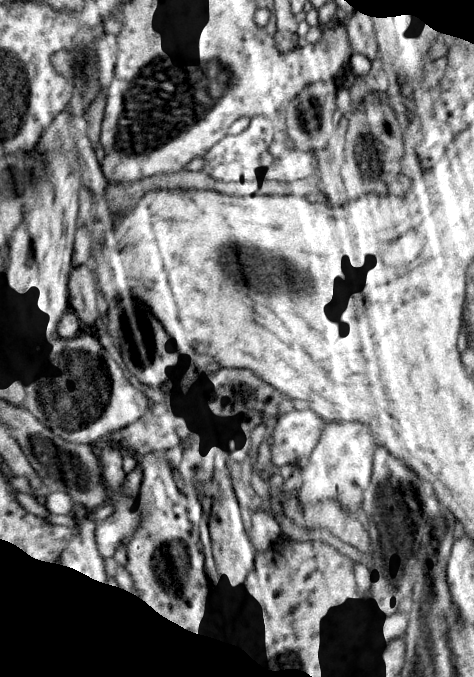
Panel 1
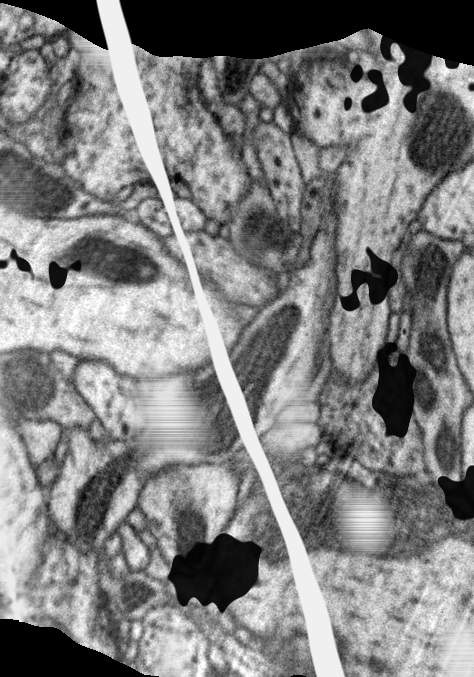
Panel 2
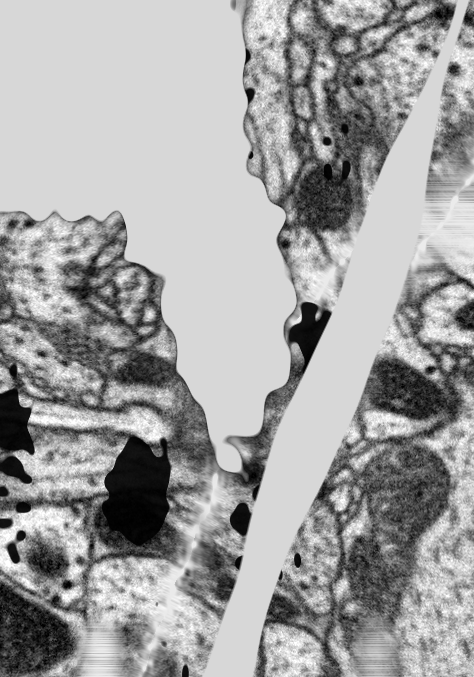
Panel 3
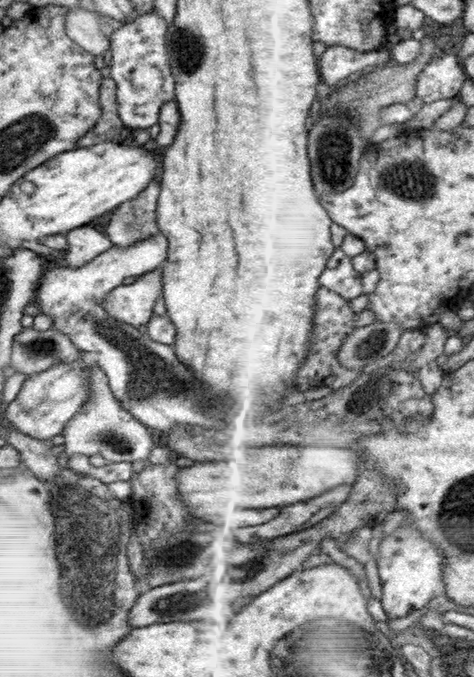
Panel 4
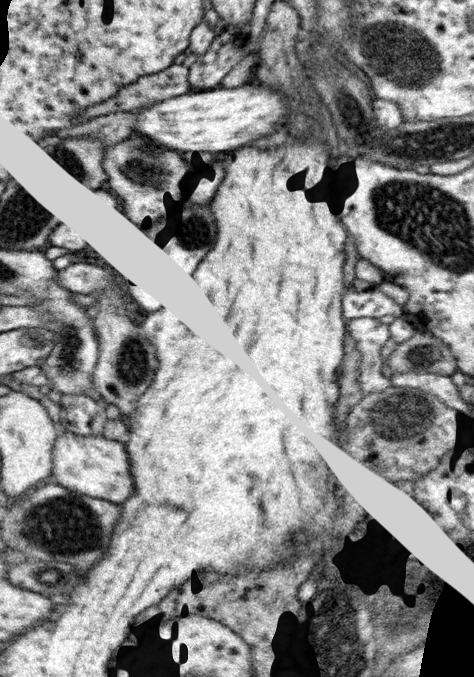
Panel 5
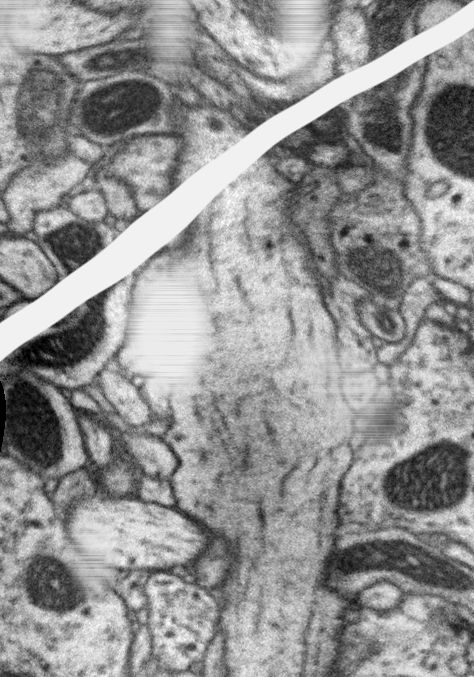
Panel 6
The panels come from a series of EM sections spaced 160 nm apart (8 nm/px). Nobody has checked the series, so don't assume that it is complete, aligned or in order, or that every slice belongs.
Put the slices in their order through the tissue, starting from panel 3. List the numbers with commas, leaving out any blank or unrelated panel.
3, 2, 4, 6, 5, 1

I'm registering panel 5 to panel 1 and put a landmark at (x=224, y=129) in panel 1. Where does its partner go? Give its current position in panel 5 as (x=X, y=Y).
(x=402, y=279)

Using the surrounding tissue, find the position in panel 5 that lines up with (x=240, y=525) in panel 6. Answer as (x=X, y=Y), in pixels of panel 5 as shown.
(x=271, y=147)

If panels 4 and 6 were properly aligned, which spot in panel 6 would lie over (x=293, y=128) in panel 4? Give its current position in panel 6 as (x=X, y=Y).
(x=328, y=549)

